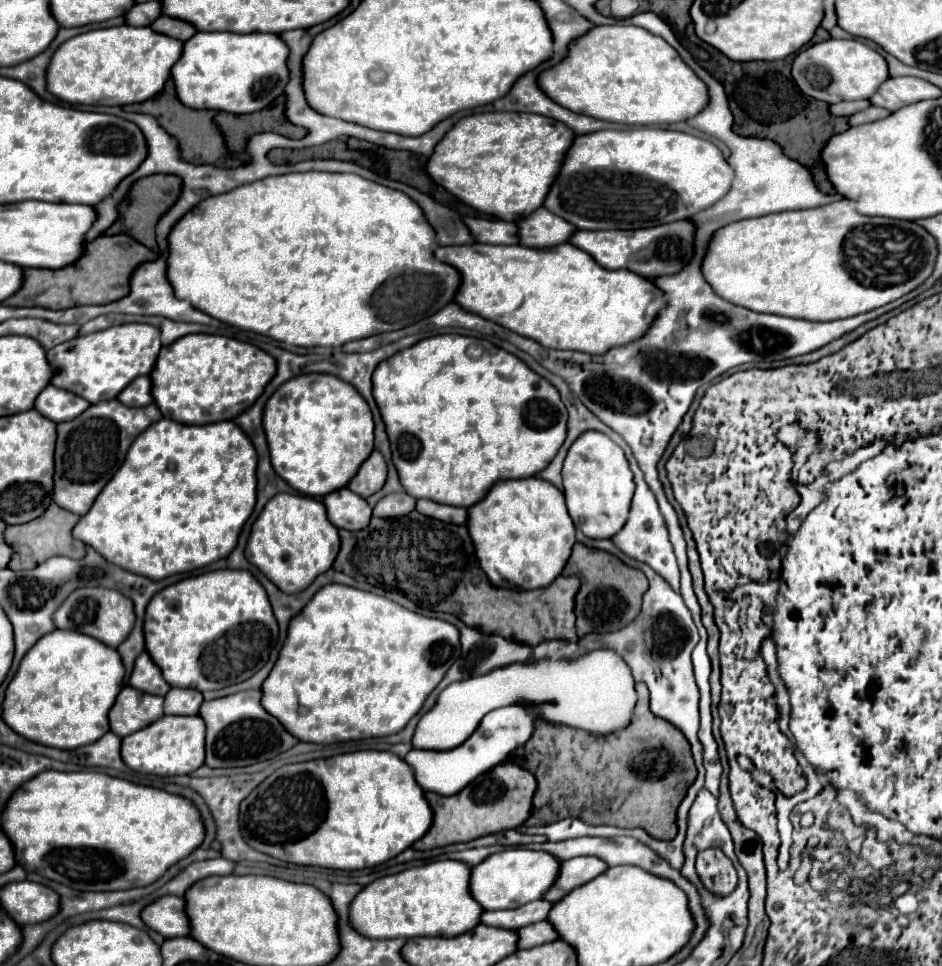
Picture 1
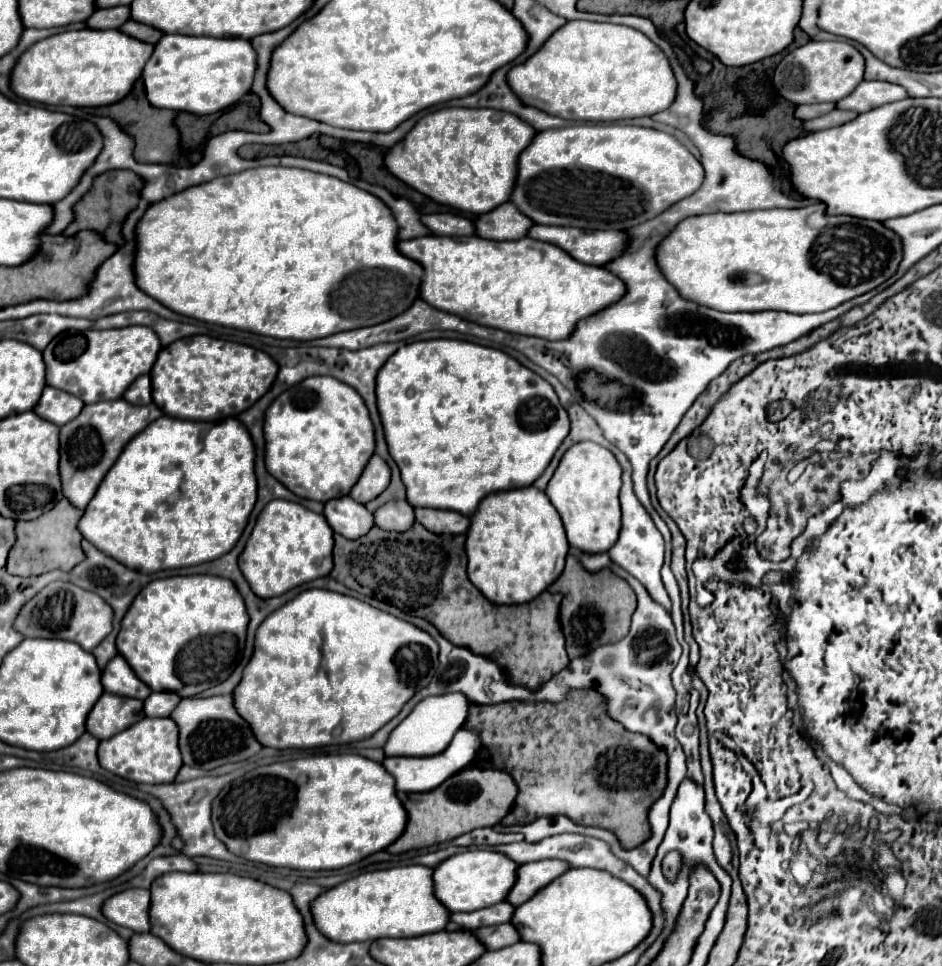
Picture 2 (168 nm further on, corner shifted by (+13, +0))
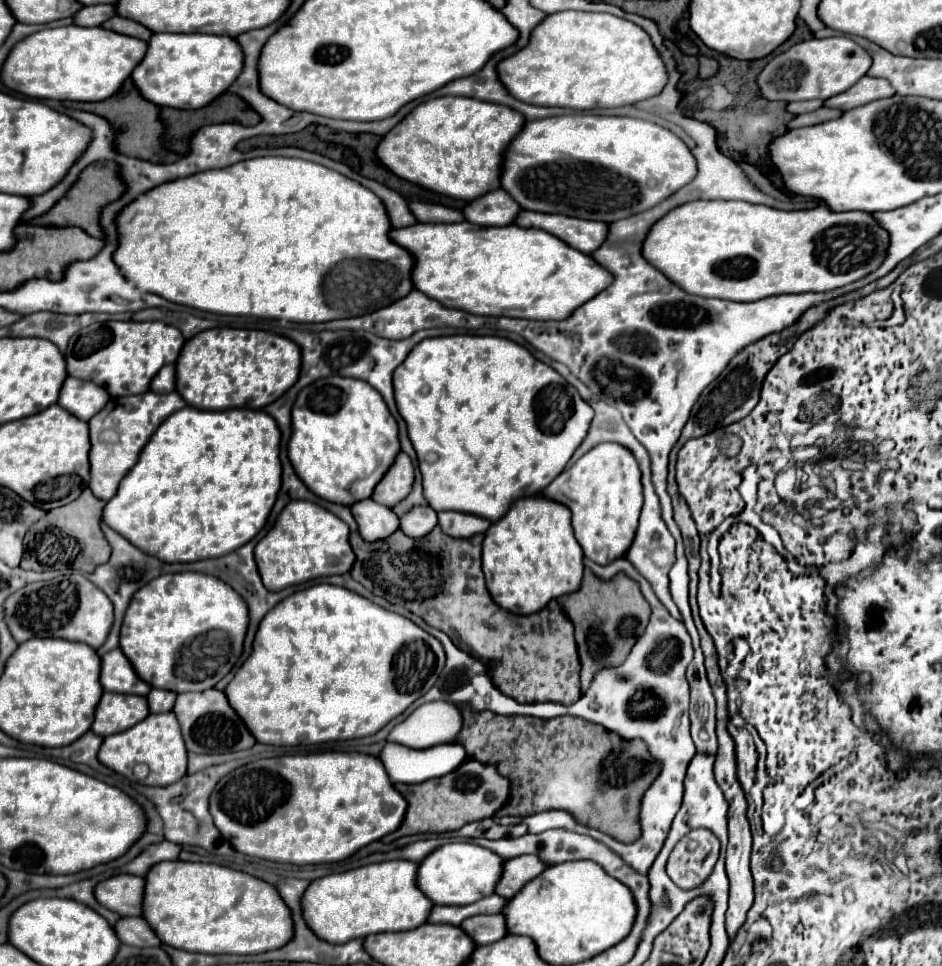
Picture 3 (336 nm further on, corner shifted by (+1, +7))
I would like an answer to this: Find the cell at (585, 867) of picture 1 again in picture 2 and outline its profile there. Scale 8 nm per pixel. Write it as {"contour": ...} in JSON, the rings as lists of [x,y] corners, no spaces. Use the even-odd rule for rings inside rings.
{"contour":[[[539,860],[539,862],[529,862],[525,866],[519,866],[517,872],[517,884],[509,892],[509,902],[511,904],[525,904],[529,898],[533,898],[533,892],[539,892],[539,888],[545,888],[551,884],[555,878],[563,876],[571,866],[563,860]]]}

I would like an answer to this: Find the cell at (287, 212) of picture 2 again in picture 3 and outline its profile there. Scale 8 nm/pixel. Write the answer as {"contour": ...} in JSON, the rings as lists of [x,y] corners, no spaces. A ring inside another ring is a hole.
{"contour":[[[257,157],[233,163],[223,169],[213,171],[201,171],[189,177],[179,177],[173,181],[167,181],[163,185],[153,187],[153,191],[139,195],[135,201],[125,205],[117,219],[117,241],[119,247],[113,253],[113,261],[119,267],[119,271],[139,287],[141,291],[161,295],[163,299],[193,307],[199,311],[219,313],[219,315],[243,315],[243,317],[261,317],[261,319],[285,319],[293,323],[323,323],[331,319],[343,319],[343,317],[359,317],[365,313],[371,313],[375,309],[381,309],[385,305],[391,305],[393,301],[405,297],[411,289],[411,269],[413,269],[413,257],[395,243],[389,241],[389,217],[381,203],[381,199],[365,189],[361,183],[327,169],[319,163],[311,163],[305,159],[289,159],[289,157]]]}

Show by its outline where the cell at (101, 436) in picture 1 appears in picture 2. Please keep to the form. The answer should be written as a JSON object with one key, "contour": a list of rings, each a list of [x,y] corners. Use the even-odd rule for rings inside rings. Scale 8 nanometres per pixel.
{"contour":[[[107,400],[83,406],[81,414],[61,426],[59,432],[59,474],[61,474],[61,492],[63,496],[79,510],[85,510],[89,500],[93,498],[97,486],[103,476],[115,464],[123,446],[145,430],[153,420],[161,416],[161,410],[155,404],[133,406],[125,400]]]}

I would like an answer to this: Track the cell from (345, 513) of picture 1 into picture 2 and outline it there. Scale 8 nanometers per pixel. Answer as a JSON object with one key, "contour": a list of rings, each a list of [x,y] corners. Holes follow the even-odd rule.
{"contour":[[[349,496],[327,500],[323,508],[323,516],[337,534],[351,540],[363,536],[373,526],[371,512]]]}

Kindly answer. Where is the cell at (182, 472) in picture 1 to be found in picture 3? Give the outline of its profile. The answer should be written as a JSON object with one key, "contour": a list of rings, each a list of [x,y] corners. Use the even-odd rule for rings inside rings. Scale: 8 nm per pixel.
{"contour":[[[185,407],[167,417],[153,433],[137,465],[125,475],[117,495],[105,505],[103,521],[123,537],[129,537],[133,545],[161,557],[165,563],[189,563],[231,553],[265,527],[277,501],[281,487],[279,443],[281,431],[265,411],[201,411]]]}

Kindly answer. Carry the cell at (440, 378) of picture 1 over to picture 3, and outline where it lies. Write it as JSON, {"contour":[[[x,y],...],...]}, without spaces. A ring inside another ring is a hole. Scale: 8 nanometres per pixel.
{"contour":[[[449,335],[449,337],[425,339],[425,341],[421,341],[421,345],[415,345],[413,351],[409,353],[409,357],[397,367],[397,373],[393,375],[393,385],[395,385],[395,401],[399,407],[399,413],[407,423],[409,439],[417,451],[417,457],[419,457],[419,469],[423,473],[423,489],[425,489],[427,503],[435,511],[471,513],[471,515],[485,517],[491,523],[499,521],[515,501],[523,499],[525,491],[527,491],[527,497],[537,495],[565,469],[567,461],[571,459],[575,449],[585,439],[585,435],[591,427],[591,419],[595,415],[591,405],[587,401],[583,401],[581,395],[577,393],[577,389],[573,385],[569,385],[553,367],[537,361],[525,347],[521,347],[509,339],[503,339],[503,337]]]}

